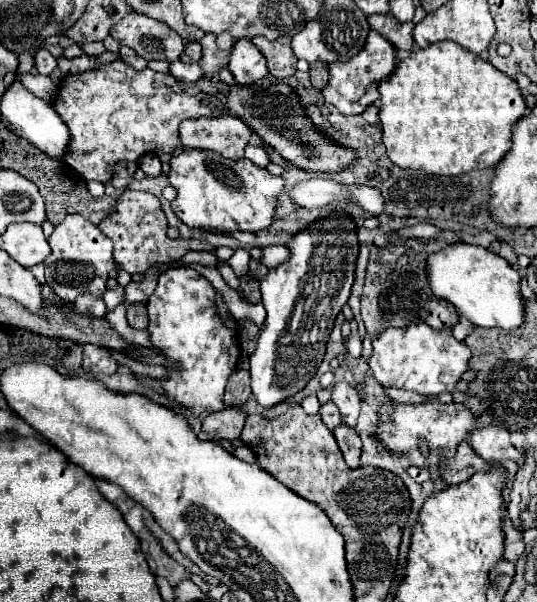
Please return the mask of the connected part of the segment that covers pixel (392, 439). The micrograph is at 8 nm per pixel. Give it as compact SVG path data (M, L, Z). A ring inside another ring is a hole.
M438 400L422 402L422 404L398 404L398 406L382 406L378 412L378 426L374 428L374 436L380 440L380 444L396 454L406 456L412 466L428 468L430 478L434 482L442 482L438 464L444 458L452 458L456 454L456 448L462 440L468 440L470 432L474 430L474 414L464 408L462 404L440 404ZM420 440L426 440L430 448L430 456L426 458L420 452Z

